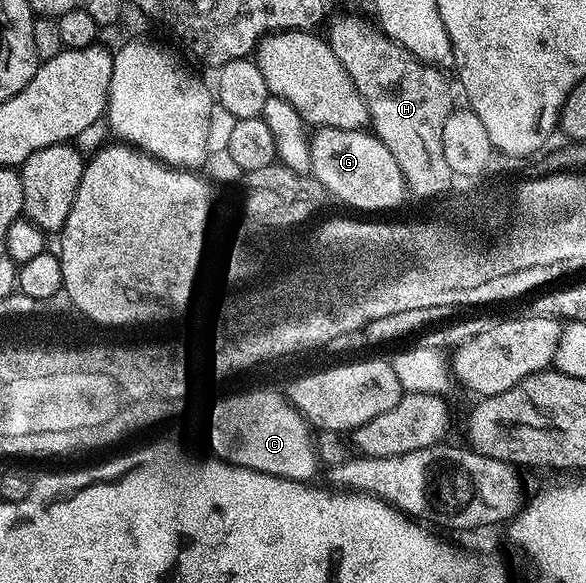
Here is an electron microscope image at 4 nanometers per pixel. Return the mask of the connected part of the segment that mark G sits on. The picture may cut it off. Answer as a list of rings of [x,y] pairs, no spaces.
[[[318,129],[311,136],[311,172],[341,203],[360,208],[363,214],[385,214],[381,212],[397,207],[409,196],[409,185],[397,158],[367,130]]]

